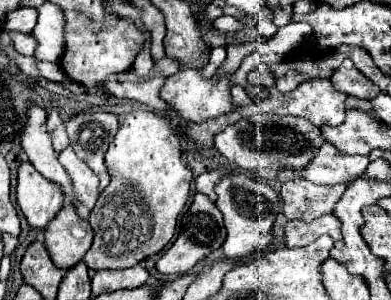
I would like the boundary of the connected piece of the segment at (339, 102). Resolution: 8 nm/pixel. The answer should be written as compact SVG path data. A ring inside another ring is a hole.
M259 65L248 74L247 80L251 85L264 85L269 91L269 97L266 97L264 101L254 101L240 85L236 85L236 87L232 87L232 101L236 101L236 109L232 109L231 112L220 115L216 119L208 119L204 123L190 123L186 135L190 139L194 139L202 147L214 147L214 133L222 133L228 125L238 123L240 119L260 121L260 125L264 126L273 125L276 117L288 117L288 115L308 119L316 127L322 127L322 125L336 127L336 125L340 125L344 121L344 111L348 109L346 103L344 103L346 95L338 93L328 79L312 79L312 81L306 81L306 83L298 85L298 89L292 91L292 93L280 93L270 68L267 65Z

